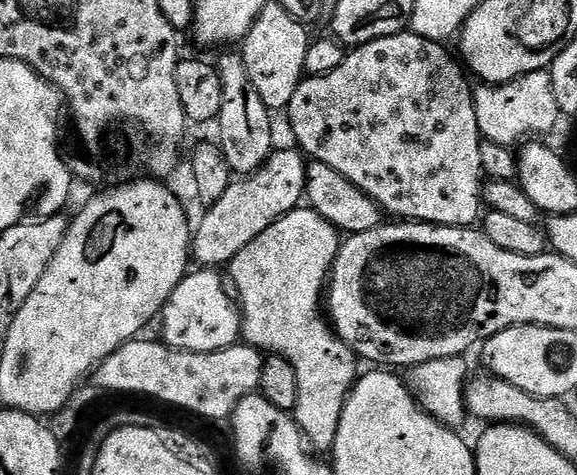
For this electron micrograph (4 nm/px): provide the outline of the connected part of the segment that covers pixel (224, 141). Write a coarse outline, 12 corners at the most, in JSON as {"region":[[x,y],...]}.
{"region":[[242,54],[217,60],[219,148],[236,176],[271,156],[271,111]]}

